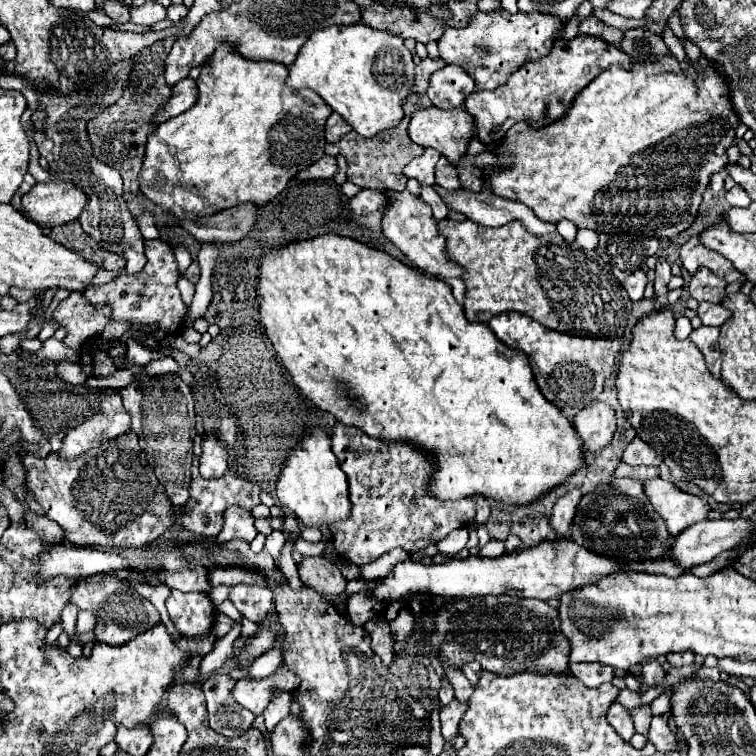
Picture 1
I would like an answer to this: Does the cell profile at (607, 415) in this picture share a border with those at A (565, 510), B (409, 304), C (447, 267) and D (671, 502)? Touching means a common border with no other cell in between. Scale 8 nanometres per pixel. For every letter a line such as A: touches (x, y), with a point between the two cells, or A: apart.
A: apart
B: touches (577, 434)
C: apart
D: apart

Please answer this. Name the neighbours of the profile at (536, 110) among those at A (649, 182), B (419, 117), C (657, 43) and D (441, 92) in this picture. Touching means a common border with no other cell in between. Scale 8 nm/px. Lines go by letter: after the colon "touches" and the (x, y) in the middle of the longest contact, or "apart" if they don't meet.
A: touches (570, 103)
B: touches (469, 114)
C: touches (625, 53)
D: touches (467, 97)

